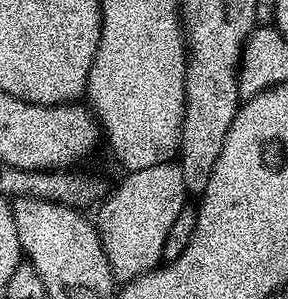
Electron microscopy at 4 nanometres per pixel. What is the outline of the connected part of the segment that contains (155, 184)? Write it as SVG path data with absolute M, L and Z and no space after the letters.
M171 162L160 166L148 166L148 170L126 172L123 180L119 182L118 189L111 191L101 204L97 205L98 220L96 227L98 237L106 248L106 257L110 262L110 269L114 272L115 281L129 282L136 277L159 267L164 250L164 241L168 239L168 230L172 222L176 222L176 214L187 207L188 193L184 186L184 174L177 163Z

